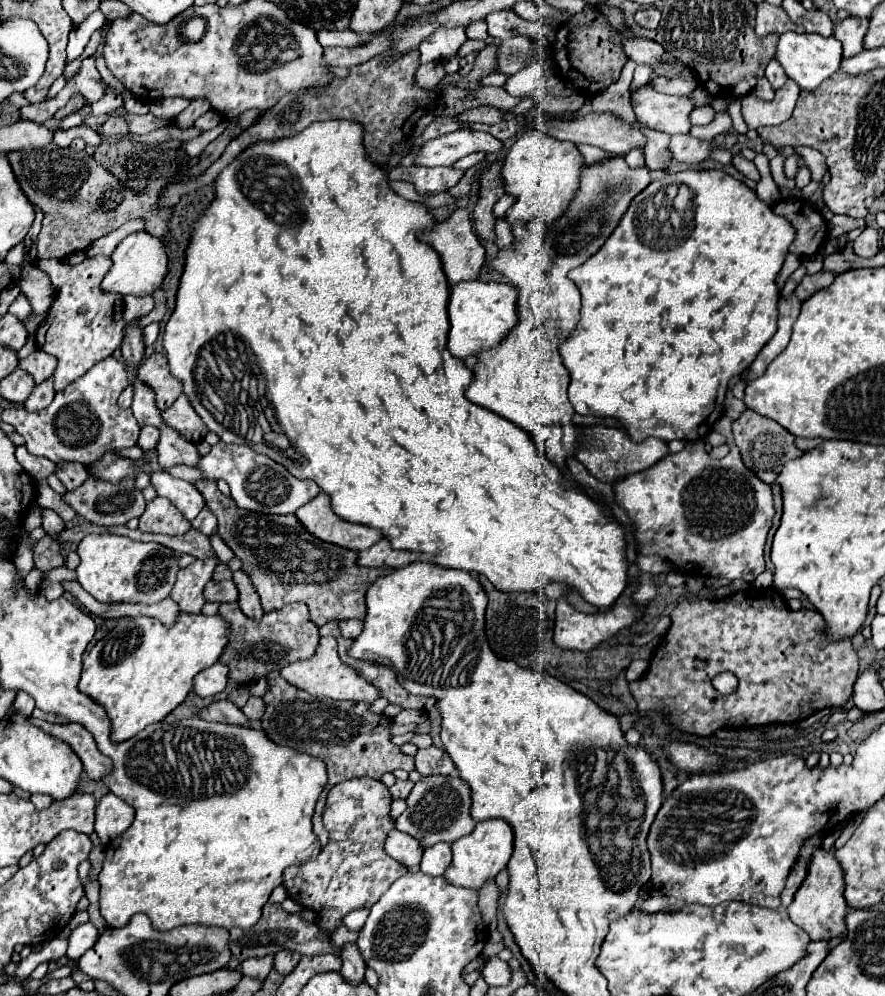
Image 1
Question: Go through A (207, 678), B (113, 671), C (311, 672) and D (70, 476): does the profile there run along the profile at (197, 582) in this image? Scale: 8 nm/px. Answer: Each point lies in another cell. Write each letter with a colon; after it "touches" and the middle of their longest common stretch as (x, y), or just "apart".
A: apart
B: touches (189, 613)
C: apart
D: apart

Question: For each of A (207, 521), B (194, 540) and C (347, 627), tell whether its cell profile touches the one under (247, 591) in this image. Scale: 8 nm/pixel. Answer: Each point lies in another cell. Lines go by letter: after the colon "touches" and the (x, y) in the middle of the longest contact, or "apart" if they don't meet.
A: apart
B: apart
C: apart

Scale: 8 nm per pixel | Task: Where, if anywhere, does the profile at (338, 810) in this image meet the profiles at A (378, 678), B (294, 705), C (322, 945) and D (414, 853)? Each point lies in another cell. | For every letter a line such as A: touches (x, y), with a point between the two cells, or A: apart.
A: apart
B: touches (326, 800)
C: touches (322, 930)
D: touches (389, 854)

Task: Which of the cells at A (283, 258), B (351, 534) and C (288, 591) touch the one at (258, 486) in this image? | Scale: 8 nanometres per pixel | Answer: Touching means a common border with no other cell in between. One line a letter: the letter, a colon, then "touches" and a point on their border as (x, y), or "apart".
A: touches (284, 467)
B: touches (307, 502)
C: touches (257, 511)

